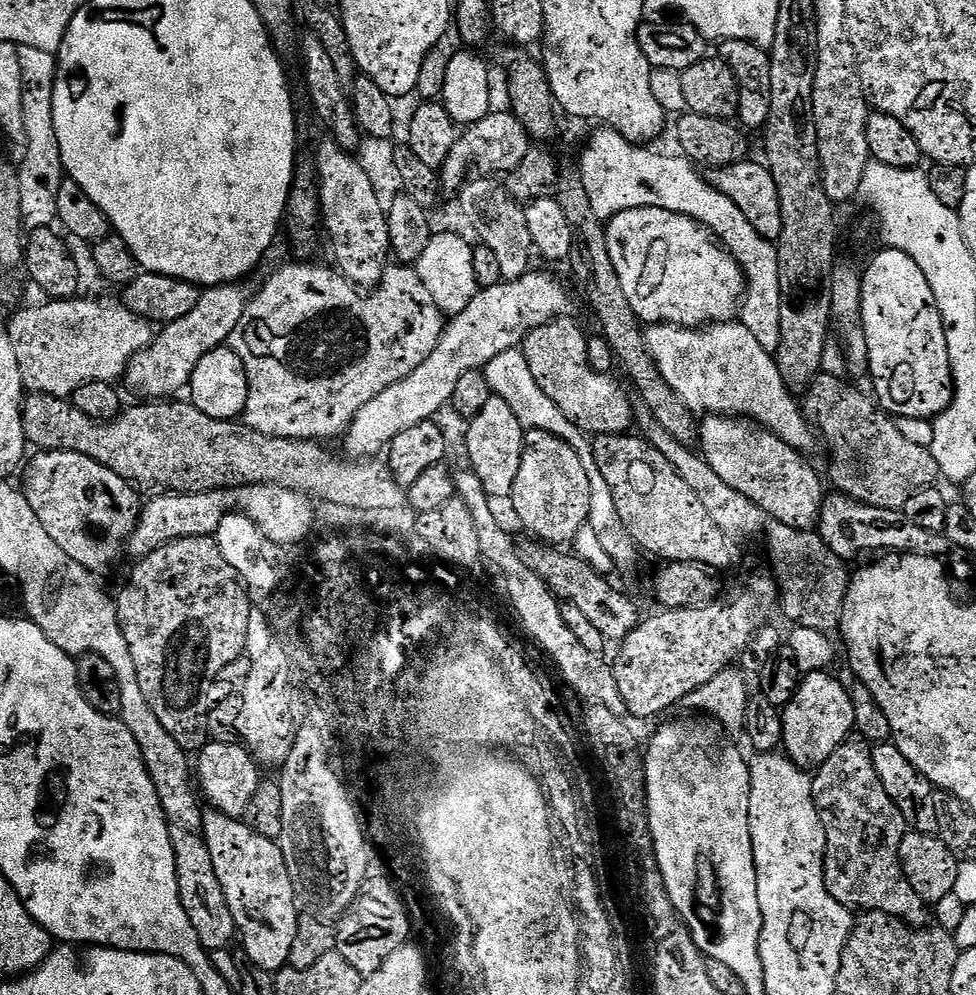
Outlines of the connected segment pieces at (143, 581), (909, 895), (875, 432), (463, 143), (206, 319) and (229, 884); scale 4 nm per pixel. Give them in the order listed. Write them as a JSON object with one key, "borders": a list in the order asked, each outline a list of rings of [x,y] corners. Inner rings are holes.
{"borders":[[[[191,536],[181,540],[171,540],[168,544],[163,544],[161,548],[151,552],[150,555],[143,557],[137,564],[140,565],[133,570],[132,577],[128,580],[128,585],[120,593],[115,593],[114,596],[118,622],[122,626],[126,646],[130,646],[130,655],[134,657],[134,667],[138,670],[138,682],[142,686],[142,694],[146,694],[146,702],[150,702],[150,710],[154,710],[158,722],[162,722],[162,726],[166,726],[166,730],[172,735],[174,742],[178,742],[178,746],[182,746],[185,750],[199,750],[210,740],[207,731],[205,731],[206,717],[214,707],[213,701],[208,701],[204,695],[211,690],[212,683],[216,680],[216,675],[227,664],[232,664],[236,659],[241,659],[245,655],[247,626],[249,625],[250,612],[254,605],[248,600],[244,587],[236,576],[236,572],[226,562],[222,556],[222,550],[219,549],[212,536]]],[[[849,738],[845,740],[842,746],[838,746],[838,750],[834,750],[834,754],[830,754],[830,758],[826,758],[824,765],[815,769],[812,776],[812,797],[816,803],[816,809],[820,811],[820,821],[824,827],[826,842],[828,843],[824,851],[824,881],[826,882],[826,890],[842,906],[846,906],[850,910],[860,908],[859,911],[861,913],[885,912],[891,916],[896,916],[900,920],[905,920],[911,928],[923,928],[930,920],[930,904],[929,901],[921,898],[918,890],[914,890],[914,886],[910,886],[910,882],[904,877],[904,871],[900,865],[900,847],[902,846],[906,825],[902,818],[902,810],[898,810],[898,806],[894,806],[890,794],[886,794],[886,786],[882,786],[882,778],[878,778],[878,770],[874,770],[872,749],[873,745],[863,738]]],[[[824,370],[808,385],[807,396],[808,401],[805,399],[802,407],[814,421],[822,440],[828,443],[828,448],[832,451],[831,487],[835,491],[852,496],[863,504],[900,510],[906,502],[910,502],[910,498],[914,498],[914,494],[918,494],[918,490],[933,487],[941,479],[938,462],[934,462],[931,448],[917,446],[910,442],[910,438],[905,438],[902,430],[898,430],[896,420],[889,416],[869,393],[868,397],[866,393],[851,388],[842,377],[831,376],[828,370]]],[[[511,110],[504,112],[489,111],[482,122],[465,127],[457,135],[454,150],[450,150],[450,158],[438,170],[441,189],[445,193],[459,193],[469,179],[472,167],[475,166],[480,174],[507,174],[514,171],[526,158],[530,147],[530,137],[523,122]]],[[[222,284],[218,288],[203,289],[198,298],[198,306],[186,314],[186,318],[178,318],[173,324],[163,325],[164,332],[155,337],[152,343],[128,364],[126,381],[134,395],[148,402],[160,402],[172,398],[175,392],[182,393],[189,387],[194,368],[206,354],[220,345],[227,345],[232,339],[234,326],[242,318],[246,307],[246,295],[236,284]]],[[[215,810],[203,813],[202,835],[210,850],[210,862],[214,862],[214,874],[218,874],[218,882],[222,882],[226,906],[230,906],[230,914],[234,914],[239,943],[244,943],[243,955],[262,970],[273,974],[289,967],[290,949],[294,946],[294,934],[298,934],[302,912],[298,907],[296,891],[290,882],[290,870],[286,870],[279,843],[258,834],[243,819]]]]}

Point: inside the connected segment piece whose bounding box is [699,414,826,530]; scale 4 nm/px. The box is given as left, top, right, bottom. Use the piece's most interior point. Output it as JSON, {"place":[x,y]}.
{"place":[778,479]}

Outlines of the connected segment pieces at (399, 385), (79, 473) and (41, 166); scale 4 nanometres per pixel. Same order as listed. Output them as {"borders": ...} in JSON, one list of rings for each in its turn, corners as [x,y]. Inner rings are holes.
{"borders":[[[[528,271],[525,276],[509,279],[490,286],[480,288],[476,297],[462,310],[462,314],[451,317],[444,325],[444,332],[440,336],[438,346],[418,370],[414,370],[406,378],[402,378],[394,386],[382,390],[378,398],[370,398],[362,410],[352,419],[352,426],[343,437],[343,451],[352,458],[376,458],[387,449],[402,430],[410,430],[410,426],[418,426],[423,420],[431,420],[439,417],[439,412],[449,407],[454,390],[457,389],[458,382],[468,371],[476,369],[482,370],[498,354],[506,354],[512,348],[520,348],[528,334],[538,326],[549,324],[552,320],[568,318],[572,313],[572,296],[568,293],[568,288],[556,276],[551,276],[548,272]]],[[[40,450],[35,455],[32,461],[27,461],[22,483],[30,510],[38,514],[46,534],[58,542],[68,557],[86,571],[101,574],[120,555],[125,555],[128,540],[140,521],[142,500],[137,489],[114,474],[114,470],[94,462],[94,458],[86,458],[86,454]]],[[[18,46],[18,60],[22,70],[22,110],[24,145],[26,150],[19,161],[19,190],[25,231],[51,227],[56,221],[59,187],[66,179],[61,146],[54,129],[53,86],[56,85],[57,57],[34,46]]]]}

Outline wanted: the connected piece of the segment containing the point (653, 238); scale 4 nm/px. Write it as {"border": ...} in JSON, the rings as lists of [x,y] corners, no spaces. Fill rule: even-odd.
{"border":[[[631,208],[619,212],[607,221],[610,262],[618,270],[622,291],[634,314],[645,325],[675,322],[685,326],[704,326],[709,322],[728,322],[741,311],[746,281],[740,263],[703,224],[670,210],[661,208]]]}

